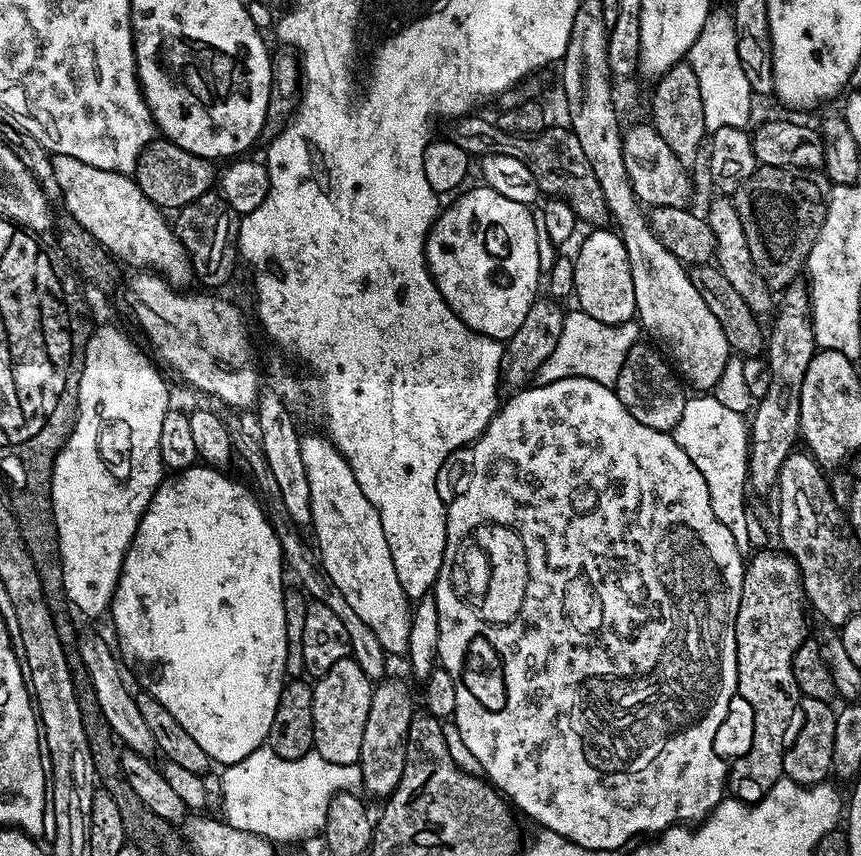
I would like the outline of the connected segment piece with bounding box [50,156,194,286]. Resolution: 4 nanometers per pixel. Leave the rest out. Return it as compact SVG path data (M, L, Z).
M52 156L50 160L50 168L52 164L52 176L56 179L56 184L60 187L60 196L64 199L64 208L77 220L79 227L83 229L92 239L98 244L105 252L111 254L113 257L119 258L121 256L124 260L129 260L132 264L140 264L141 269L144 270L155 270L159 275L163 276L169 284L173 286L188 286L193 283L194 273L191 268L191 262L188 261L188 254L182 246L182 242L179 241L175 233L173 232L173 225L170 223L169 217L161 211L154 202L146 198L142 190L136 184L135 179L132 179L129 175L121 172L110 172L108 170L98 170L98 166L86 166L86 162L78 162L78 158L66 158L65 156Z

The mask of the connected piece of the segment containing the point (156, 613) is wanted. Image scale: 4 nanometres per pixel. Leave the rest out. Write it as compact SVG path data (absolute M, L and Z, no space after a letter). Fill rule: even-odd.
M197 462L192 467L183 469L179 475L172 474L161 479L124 555L124 565L110 609L112 624L116 627L115 643L118 645L119 659L136 671L136 676L140 679L139 687L150 689L152 696L158 698L158 702L162 702L162 706L166 706L166 710L170 710L174 718L178 718L178 726L182 726L182 730L186 730L186 734L190 734L190 738L194 738L194 742L198 742L198 746L206 750L209 761L216 763L217 760L220 766L242 762L242 758L249 756L267 741L270 722L274 722L274 710L278 710L280 691L286 683L284 667L288 664L288 612L284 609L286 565L283 550L275 536L274 526L268 521L265 505L258 499L257 493L251 487L248 489L242 481L227 476L228 474L227 471ZM152 664L160 664L160 673L153 684Z

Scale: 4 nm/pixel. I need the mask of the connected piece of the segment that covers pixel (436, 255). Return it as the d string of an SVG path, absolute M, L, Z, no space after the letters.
M479 186L469 192L461 191L452 205L445 207L432 223L428 231L428 241L424 247L424 257L428 263L428 273L438 286L442 298L475 332L501 342L507 342L522 326L530 306L541 291L540 244L542 236L538 231L538 220L533 209L511 198L502 198L493 188Z

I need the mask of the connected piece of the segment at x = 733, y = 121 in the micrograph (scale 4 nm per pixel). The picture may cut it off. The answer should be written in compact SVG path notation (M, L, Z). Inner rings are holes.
M731 11L709 12L706 26L702 26L702 34L698 34L694 46L690 46L686 62L698 78L698 90L702 90L702 118L705 133L711 134L723 128L747 129L748 119L752 116L754 93L750 82L746 82L742 62L738 62L736 27L732 21Z

